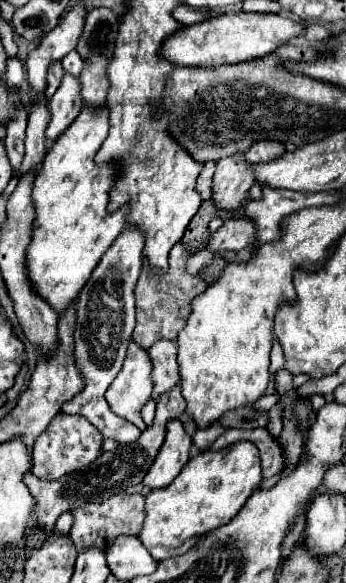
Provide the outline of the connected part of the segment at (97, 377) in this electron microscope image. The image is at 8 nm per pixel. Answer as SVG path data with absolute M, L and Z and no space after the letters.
M124 229L102 255L98 267L90 275L90 281L80 291L76 299L78 325L74 331L74 355L80 371L84 373L86 385L74 399L70 399L70 403L66 401L66 405L62 405L64 413L86 417L102 433L102 437L118 443L134 443L140 437L140 429L134 423L118 417L110 409L104 395L122 367L126 347L134 331L134 287L142 269L144 243L146 241L138 229Z

